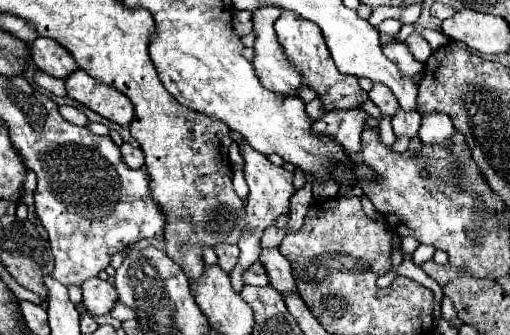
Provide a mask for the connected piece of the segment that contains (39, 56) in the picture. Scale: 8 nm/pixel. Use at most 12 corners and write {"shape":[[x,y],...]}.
{"shape":[[57,41],[31,43],[33,63],[65,79],[77,69],[73,55]]}

